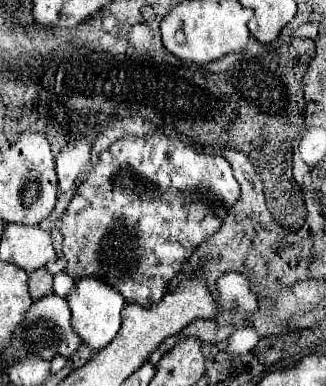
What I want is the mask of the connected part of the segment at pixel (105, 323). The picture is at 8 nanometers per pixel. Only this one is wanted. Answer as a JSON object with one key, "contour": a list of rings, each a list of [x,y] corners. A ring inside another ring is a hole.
{"contour":[[[79,278],[79,280],[75,280],[75,284],[67,296],[67,302],[71,308],[73,330],[81,336],[81,340],[87,346],[91,346],[93,350],[101,350],[117,336],[119,326],[121,326],[121,310],[125,306],[125,300],[109,284],[105,284],[97,278]]]}

